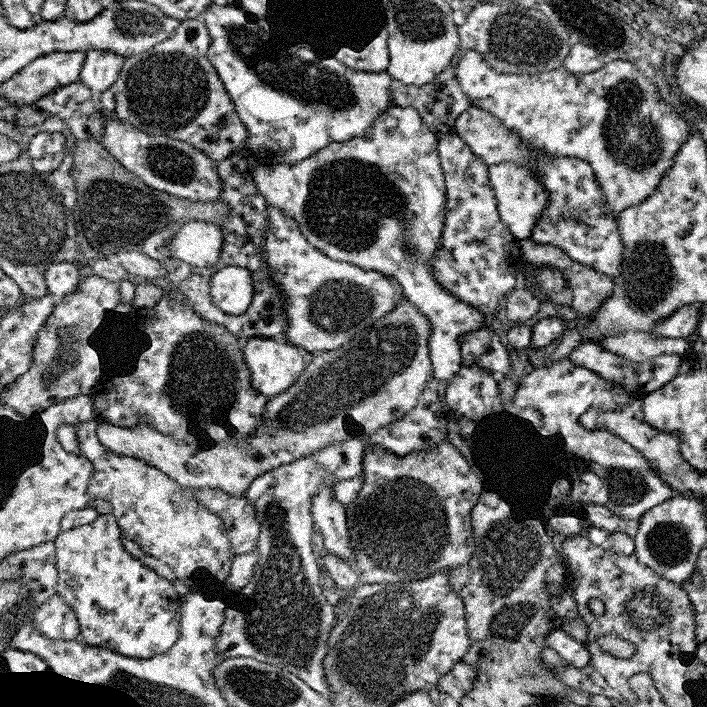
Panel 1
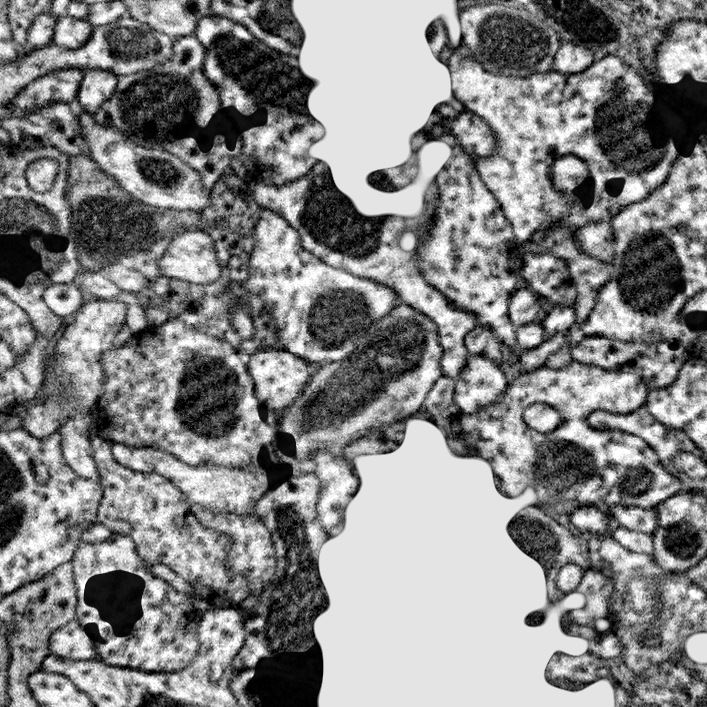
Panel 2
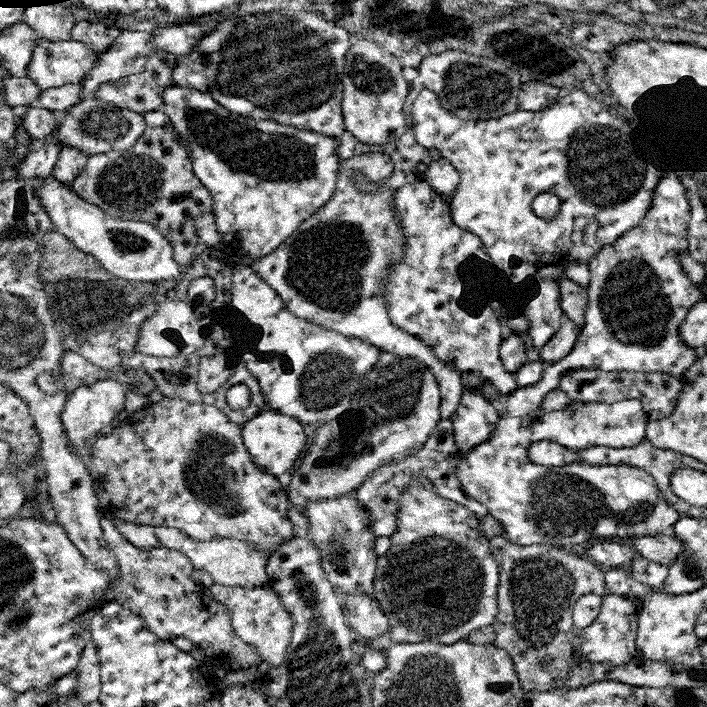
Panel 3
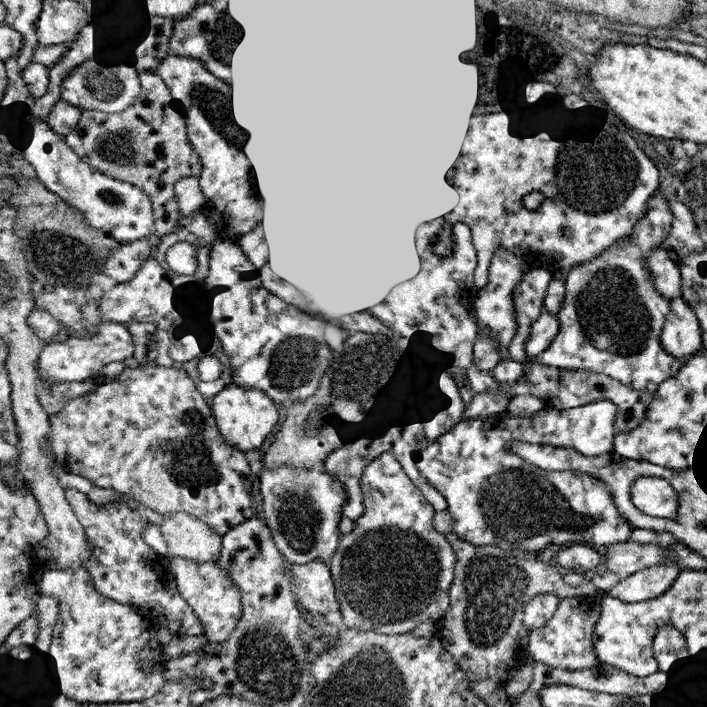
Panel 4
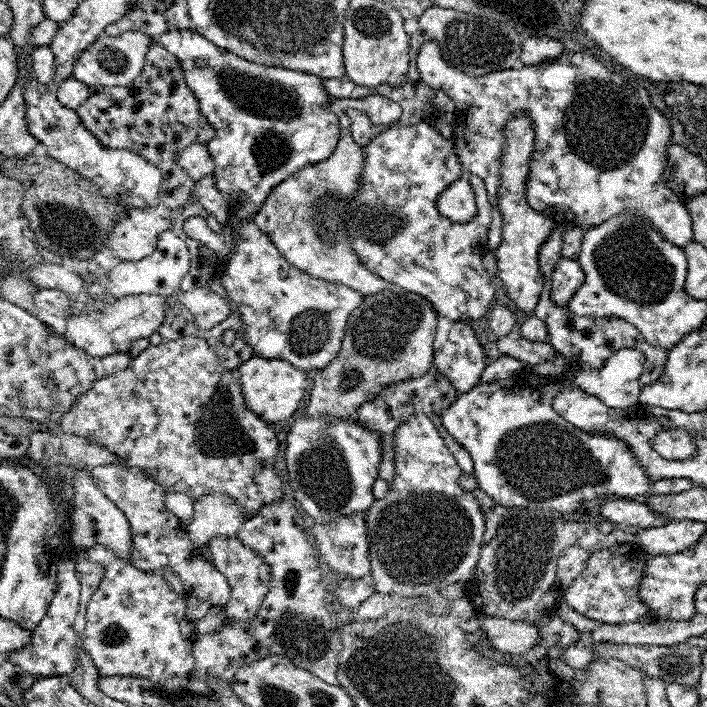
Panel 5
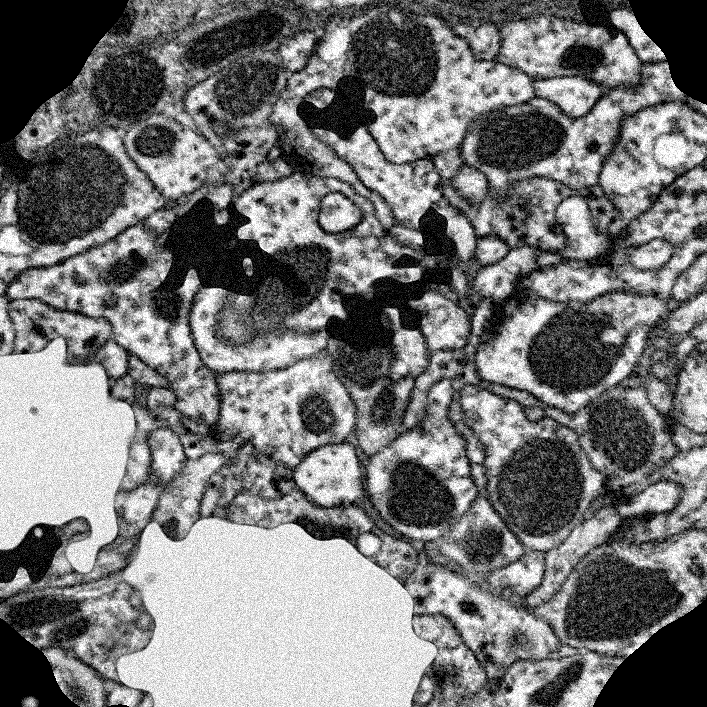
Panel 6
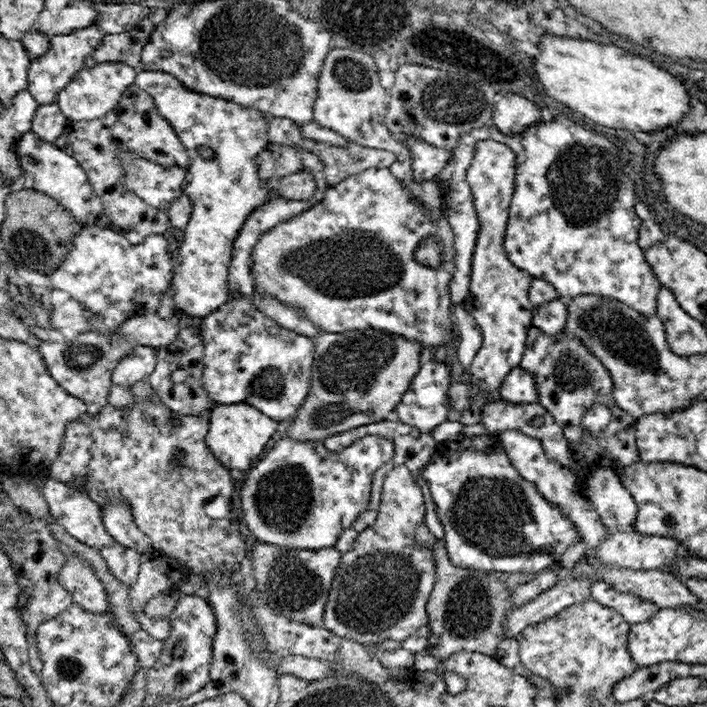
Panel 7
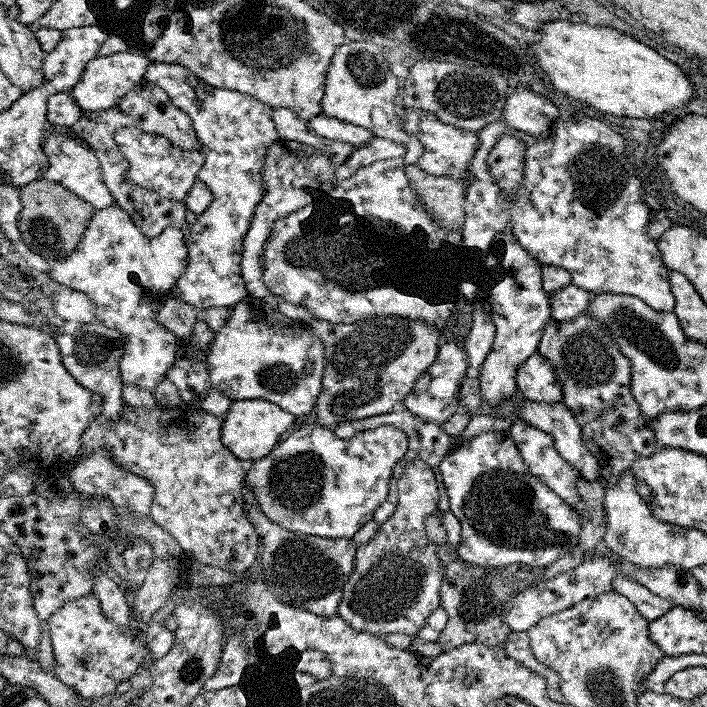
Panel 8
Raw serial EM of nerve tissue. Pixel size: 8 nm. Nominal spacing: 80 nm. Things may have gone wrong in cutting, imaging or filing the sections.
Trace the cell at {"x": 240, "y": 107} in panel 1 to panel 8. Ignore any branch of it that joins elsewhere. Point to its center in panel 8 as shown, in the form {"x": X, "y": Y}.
{"x": 233, "y": 130}

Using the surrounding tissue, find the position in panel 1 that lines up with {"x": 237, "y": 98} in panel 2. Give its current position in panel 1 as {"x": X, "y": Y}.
{"x": 245, "y": 85}

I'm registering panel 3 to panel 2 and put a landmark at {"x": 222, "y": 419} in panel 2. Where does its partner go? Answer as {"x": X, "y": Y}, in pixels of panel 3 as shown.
{"x": 224, "y": 487}

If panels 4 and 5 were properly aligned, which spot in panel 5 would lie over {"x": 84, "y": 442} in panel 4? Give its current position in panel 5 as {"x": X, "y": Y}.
{"x": 108, "y": 417}

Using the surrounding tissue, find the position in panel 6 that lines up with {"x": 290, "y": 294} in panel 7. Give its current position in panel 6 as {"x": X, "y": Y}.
{"x": 269, "y": 341}

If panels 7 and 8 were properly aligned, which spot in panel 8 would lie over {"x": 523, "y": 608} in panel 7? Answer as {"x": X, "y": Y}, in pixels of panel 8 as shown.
{"x": 536, "y": 599}

